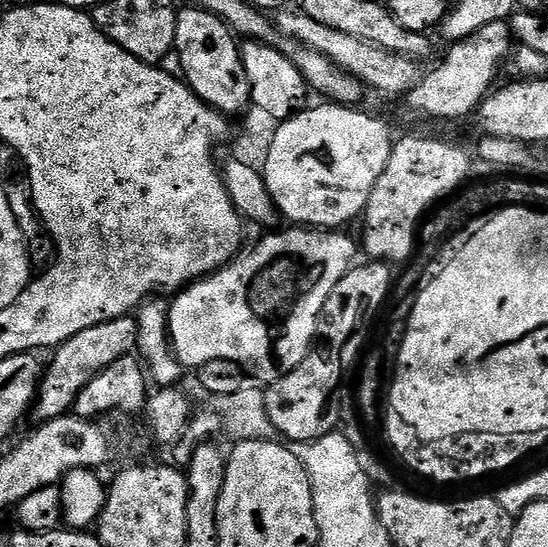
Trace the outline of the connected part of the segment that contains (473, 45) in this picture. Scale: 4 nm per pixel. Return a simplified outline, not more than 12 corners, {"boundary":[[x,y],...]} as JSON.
{"boundary":[[507,23],[455,41],[406,96],[460,120],[479,109],[513,51]]}

